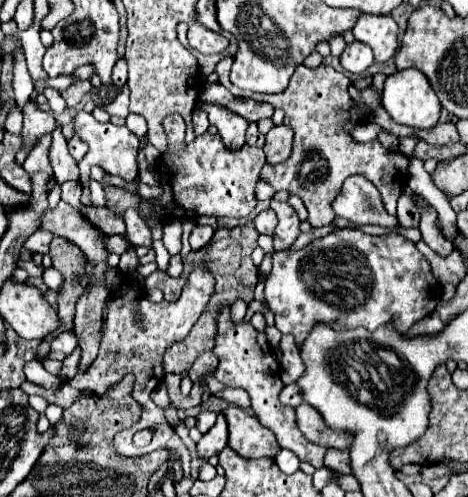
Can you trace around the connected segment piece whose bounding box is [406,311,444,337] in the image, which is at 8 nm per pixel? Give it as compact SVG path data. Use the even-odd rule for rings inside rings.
M434 311L429 316L414 324L406 333L406 336L416 337L416 335L434 334L442 331L443 328L443 322L439 319L438 313Z

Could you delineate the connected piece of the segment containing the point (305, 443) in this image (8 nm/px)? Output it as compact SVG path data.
M224 305L224 307L220 307L220 315L216 315L216 345L212 351L218 357L218 367L214 371L216 379L226 387L240 387L250 395L252 411L256 413L258 421L276 435L280 447L290 449L300 461L308 461L316 469L322 467L326 447L318 447L318 445L310 443L296 425L294 407L280 405L280 401L278 401L278 393L282 391L284 383L280 381L280 365L270 355L270 345L266 341L266 333L256 331L248 321L234 323L232 315L230 315L230 307Z

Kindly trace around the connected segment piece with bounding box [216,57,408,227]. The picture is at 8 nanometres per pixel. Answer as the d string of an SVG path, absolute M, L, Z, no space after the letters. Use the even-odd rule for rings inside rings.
M224 57L216 65L216 73L218 73L218 81L228 91L232 91L232 95L250 97L254 101L266 101L274 107L284 109L284 113L286 113L284 125L288 125L294 131L292 153L284 163L280 163L276 167L266 165L260 175L276 191L288 191L292 195L298 195L308 209L308 223L312 227L324 227L324 225L332 223L332 219L336 215L332 213L330 203L336 197L336 193L340 191L342 181L354 173L360 173L366 179L370 179L380 189L386 211L392 215L396 213L396 199L402 193L404 183L406 183L404 179L406 179L406 171L408 171L408 159L402 153L388 153L376 139L368 141L368 143L358 143L350 135L350 131L358 123L366 121L366 117L368 117L366 109L374 111L374 109L382 107L380 93L374 89L374 85L368 85L360 91L360 97L362 97L362 103L360 103L348 95L350 79L344 73L336 71L334 67L322 63L316 69L310 69L306 65L296 67L296 73L292 75L286 91L282 91L278 95L264 95L264 93L240 91L236 85L232 85L228 79L230 67L232 67L232 61L228 61L228 57Z

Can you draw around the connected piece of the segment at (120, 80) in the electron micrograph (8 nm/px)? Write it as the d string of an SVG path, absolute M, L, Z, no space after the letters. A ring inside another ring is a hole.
M120 57L120 61L114 65L112 69L112 81L118 85L118 89L126 83L126 73L128 73L128 67L126 67L126 59Z

